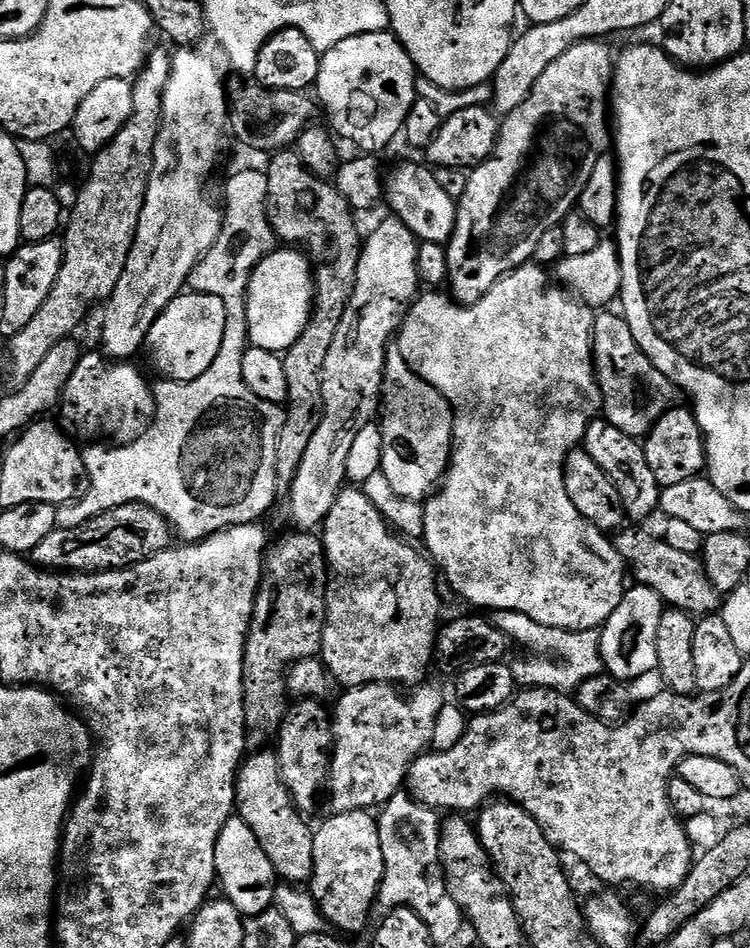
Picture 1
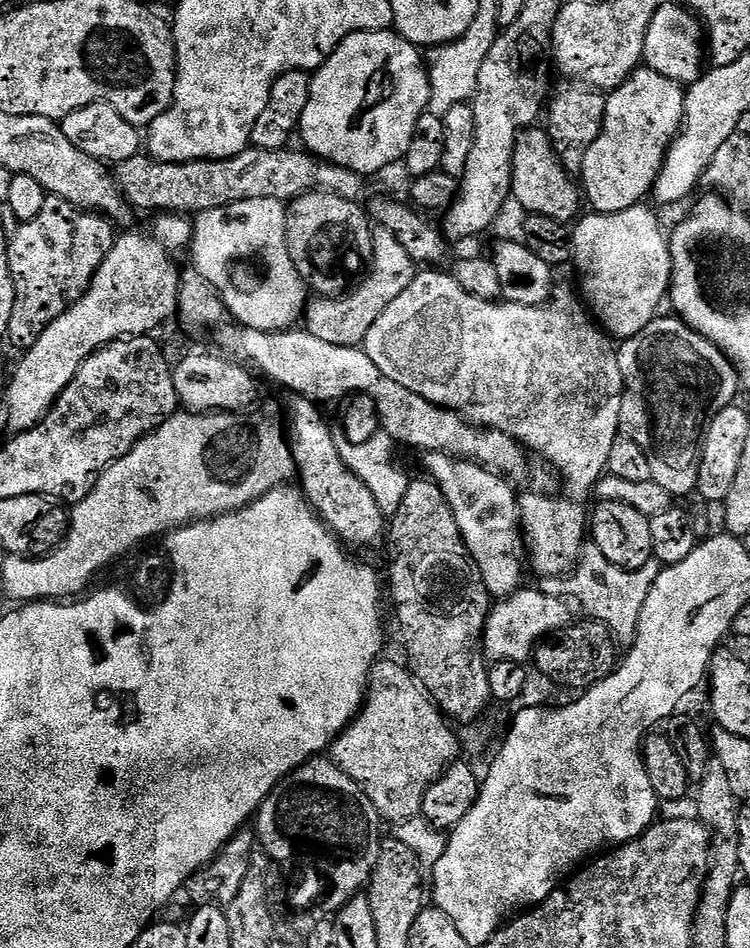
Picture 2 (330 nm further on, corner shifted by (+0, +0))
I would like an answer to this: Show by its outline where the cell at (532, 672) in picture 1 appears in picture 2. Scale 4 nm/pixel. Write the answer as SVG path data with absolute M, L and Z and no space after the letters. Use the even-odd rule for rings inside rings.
M588 542L584 545L584 552L574 571L563 578L549 579L546 588L553 596L577 596L584 603L585 610L592 615L589 617L593 621L609 625L617 637L632 638L638 630L638 618L642 614L646 594L650 594L661 567L660 561L653 558L638 570L619 568L606 558L606 554L602 554L602 550L598 550L596 544Z

